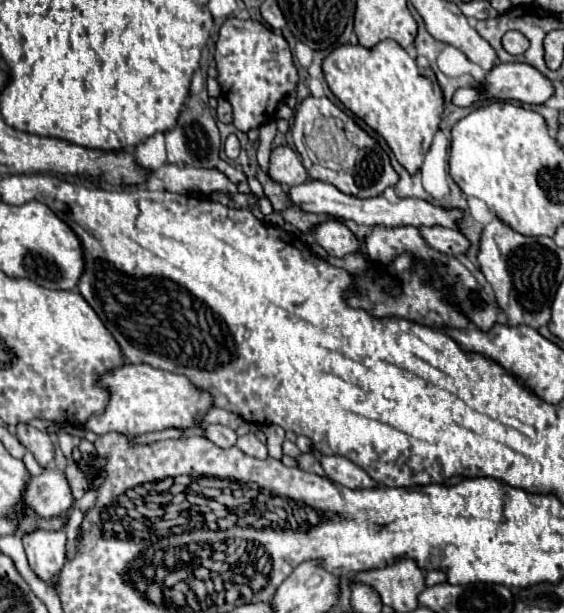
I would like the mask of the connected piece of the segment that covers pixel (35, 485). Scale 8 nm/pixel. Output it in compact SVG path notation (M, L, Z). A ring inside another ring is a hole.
M45 468L39 476L31 478L23 494L23 502L45 518L67 512L73 500L75 498L65 472L55 468Z

